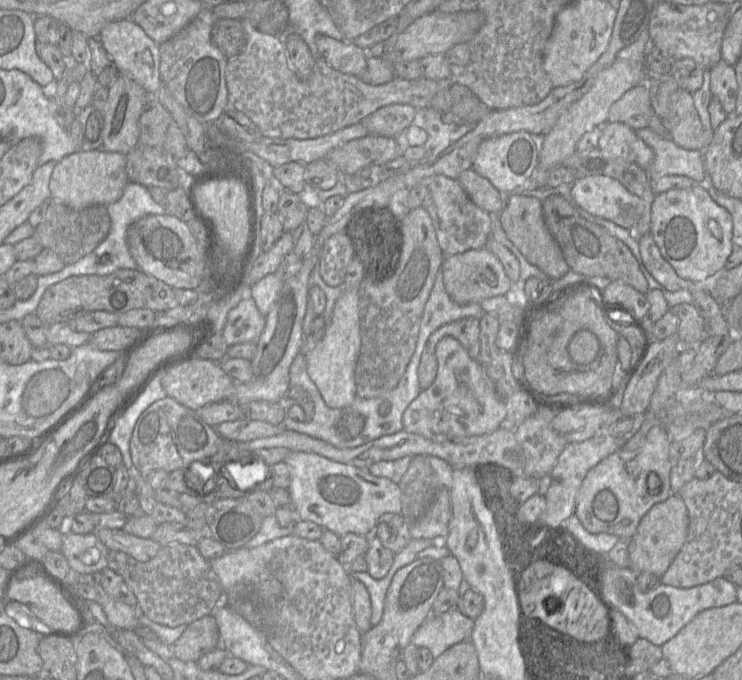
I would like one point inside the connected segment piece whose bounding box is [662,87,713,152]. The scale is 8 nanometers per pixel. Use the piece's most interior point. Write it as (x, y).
(683, 124)

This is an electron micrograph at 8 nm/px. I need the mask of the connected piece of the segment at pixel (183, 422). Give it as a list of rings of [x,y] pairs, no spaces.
[[[165,397],[161,400],[158,400],[154,403],[152,403],[138,418],[135,427],[133,429],[133,433],[130,440],[130,453],[132,458],[133,466],[136,470],[138,470],[142,475],[147,475],[149,472],[155,471],[155,470],[165,470],[169,473],[173,472],[174,470],[178,470],[181,468],[188,467],[192,462],[194,461],[205,461],[209,460],[213,455],[216,454],[218,449],[221,445],[223,445],[223,441],[230,441],[225,440],[223,437],[221,437],[215,430],[215,427],[212,427],[205,423],[201,417],[199,416],[198,412],[195,410],[192,410],[190,408],[185,407],[184,405],[180,404],[176,400],[174,400],[171,397]]]

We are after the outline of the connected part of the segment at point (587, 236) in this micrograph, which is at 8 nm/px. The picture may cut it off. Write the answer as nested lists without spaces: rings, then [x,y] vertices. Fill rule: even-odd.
[[[551,195],[541,202],[544,223],[560,247],[570,270],[586,277],[605,277],[611,281],[621,281],[641,293],[648,292],[648,282],[626,244],[604,227],[583,218],[562,196]]]

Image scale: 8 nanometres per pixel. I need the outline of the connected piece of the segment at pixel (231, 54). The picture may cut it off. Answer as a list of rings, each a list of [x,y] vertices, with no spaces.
[[[217,19],[211,31],[211,40],[227,59],[235,58],[246,46],[241,19]]]

